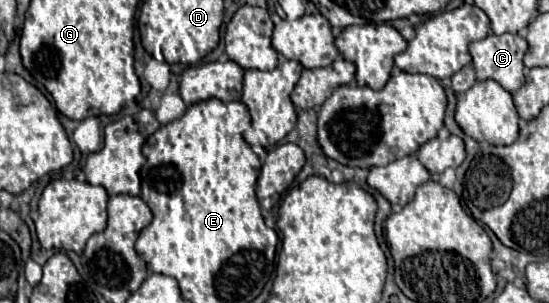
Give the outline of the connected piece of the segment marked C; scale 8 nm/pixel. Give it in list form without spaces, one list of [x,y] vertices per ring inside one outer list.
[[[489,34],[483,40],[471,42],[469,52],[473,56],[473,68],[477,80],[495,80],[507,92],[517,92],[525,82],[523,54],[527,50],[525,38],[517,34]]]

